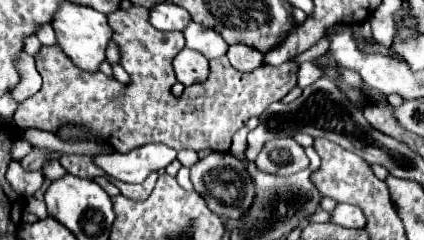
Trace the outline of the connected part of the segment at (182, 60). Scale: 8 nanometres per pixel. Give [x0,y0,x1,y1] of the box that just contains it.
[174,48,210,86]

